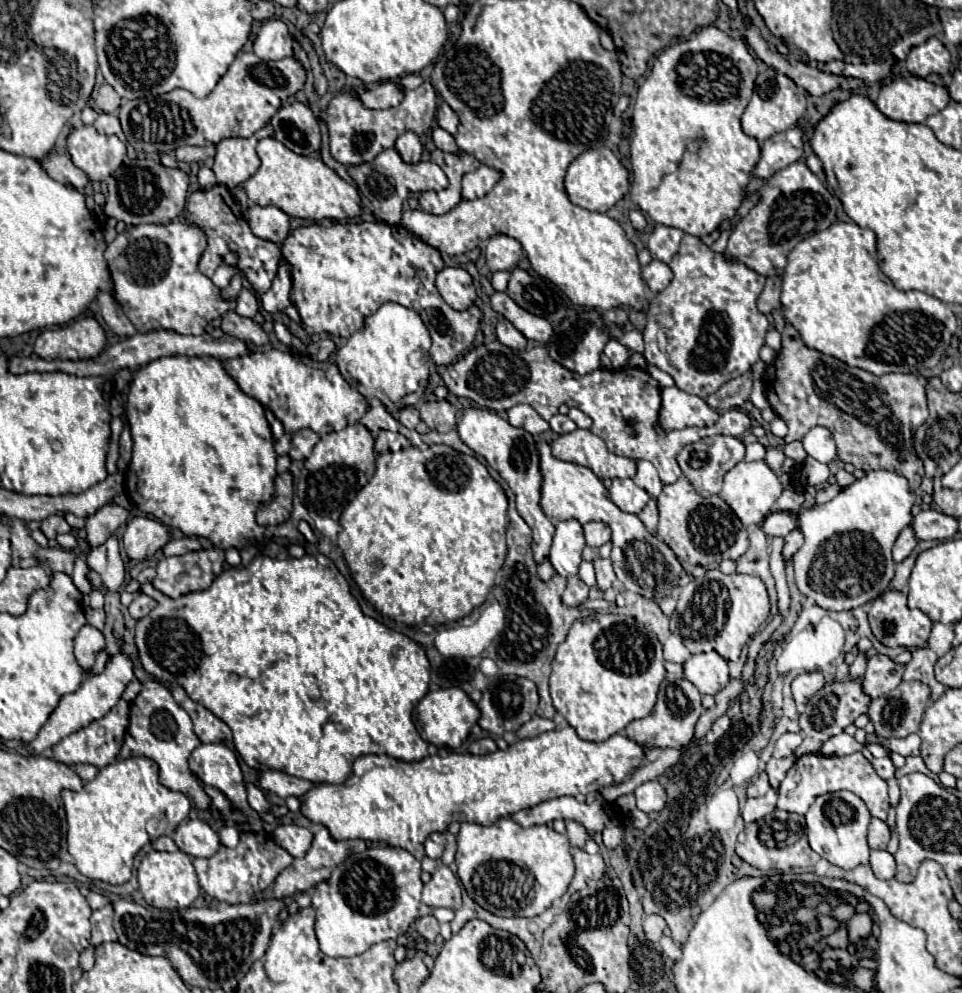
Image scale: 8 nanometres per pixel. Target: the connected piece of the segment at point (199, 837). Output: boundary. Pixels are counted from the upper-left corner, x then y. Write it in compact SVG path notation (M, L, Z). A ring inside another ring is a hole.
M186 820L176 828L176 846L194 858L212 858L220 848L220 836L202 820Z

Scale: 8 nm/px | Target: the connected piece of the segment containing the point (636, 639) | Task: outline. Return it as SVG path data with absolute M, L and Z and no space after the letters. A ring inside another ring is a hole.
M594 614L586 620L576 620L568 632L568 638L558 646L550 674L550 696L554 708L576 730L582 740L602 742L622 732L632 720L644 718L656 704L660 682L666 678L662 646L654 634L650 634L636 620L620 614Z

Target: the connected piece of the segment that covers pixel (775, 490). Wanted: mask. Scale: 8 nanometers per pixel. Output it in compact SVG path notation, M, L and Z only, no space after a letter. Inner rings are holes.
M764 460L760 462L738 462L726 476L724 476L724 488L720 492L720 498L736 512L736 516L740 518L740 522L744 526L750 524L762 524L764 518L772 512L774 502L778 500L778 496L782 494L782 484L778 480L778 476L768 468L768 464Z

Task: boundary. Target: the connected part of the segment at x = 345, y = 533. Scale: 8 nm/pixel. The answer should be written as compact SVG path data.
M388 430L380 431L375 438L374 444L376 458L376 472L370 478L370 482L358 492L358 496L346 506L346 510L340 516L340 524L342 524L342 532L338 534L338 546L344 552L346 564L352 572L354 582L360 586L362 594L386 616L390 616L396 622L402 624L430 624L430 626L442 626L448 624L452 620L460 620L464 616L468 616L474 608L482 606L486 596L492 590L494 584L494 576L496 572L502 568L504 558L506 558L506 526L508 526L508 498L502 490L502 486L490 476L490 472L486 470L484 464L480 464L474 456L466 456L456 452L450 446L430 446L432 456L428 454L428 458L413 446L410 441L398 432Z

